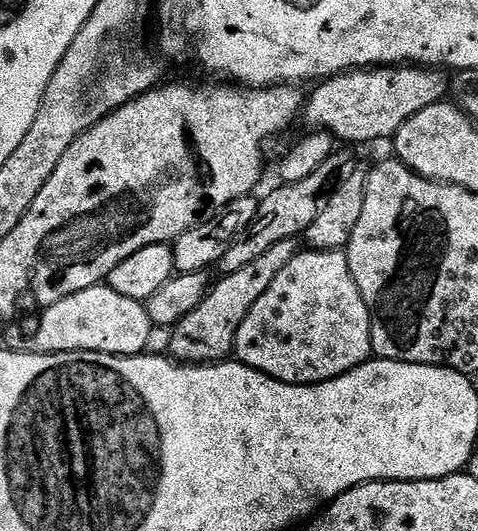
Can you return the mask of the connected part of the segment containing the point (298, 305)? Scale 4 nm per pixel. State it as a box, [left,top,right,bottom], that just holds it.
[233,251,372,385]

